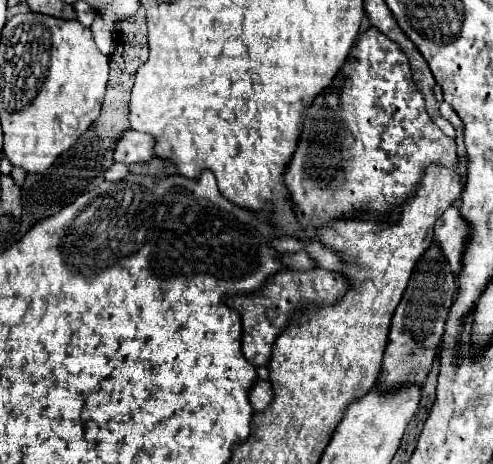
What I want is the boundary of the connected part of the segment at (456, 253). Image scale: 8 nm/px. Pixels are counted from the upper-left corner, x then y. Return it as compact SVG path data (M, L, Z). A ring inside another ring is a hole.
M455 205L449 211L445 211L443 217L435 223L435 243L443 247L443 255L449 261L453 273L459 273L461 269L461 255L467 233L467 223L461 219Z

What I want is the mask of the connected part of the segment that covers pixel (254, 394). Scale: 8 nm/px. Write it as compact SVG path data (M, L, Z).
M259 379L253 385L253 389L249 393L249 399L251 399L251 405L253 405L255 411L265 411L265 407L273 403L273 387L271 387L271 383Z

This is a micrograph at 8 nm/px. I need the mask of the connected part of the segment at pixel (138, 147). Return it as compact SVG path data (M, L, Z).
M125 131L115 149L115 161L121 163L137 163L151 161L155 157L155 137L139 131Z

